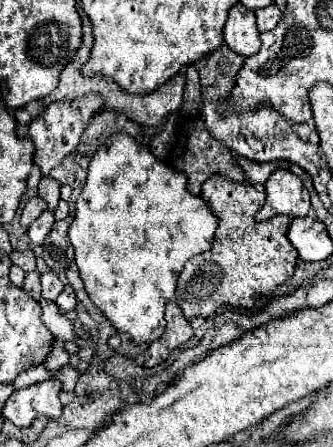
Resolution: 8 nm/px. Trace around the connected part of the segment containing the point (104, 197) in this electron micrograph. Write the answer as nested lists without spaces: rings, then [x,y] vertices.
[[[115,134],[97,148],[89,164],[87,182],[75,204],[75,220],[69,226],[69,240],[75,248],[75,264],[91,302],[109,318],[117,332],[129,334],[135,344],[149,344],[159,340],[165,330],[165,304],[175,296],[177,278],[185,262],[211,248],[215,228],[215,216],[211,216],[203,198],[189,194],[183,172],[175,172],[157,160],[135,138]]]

